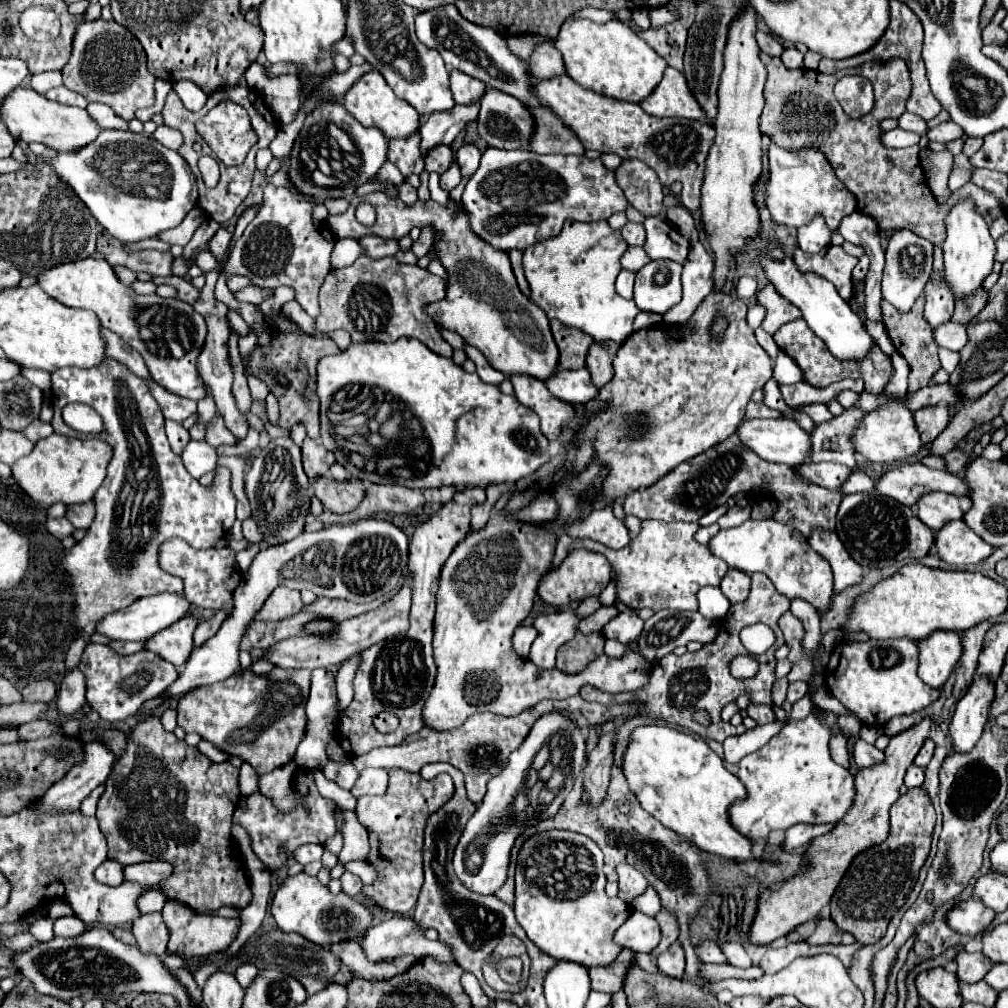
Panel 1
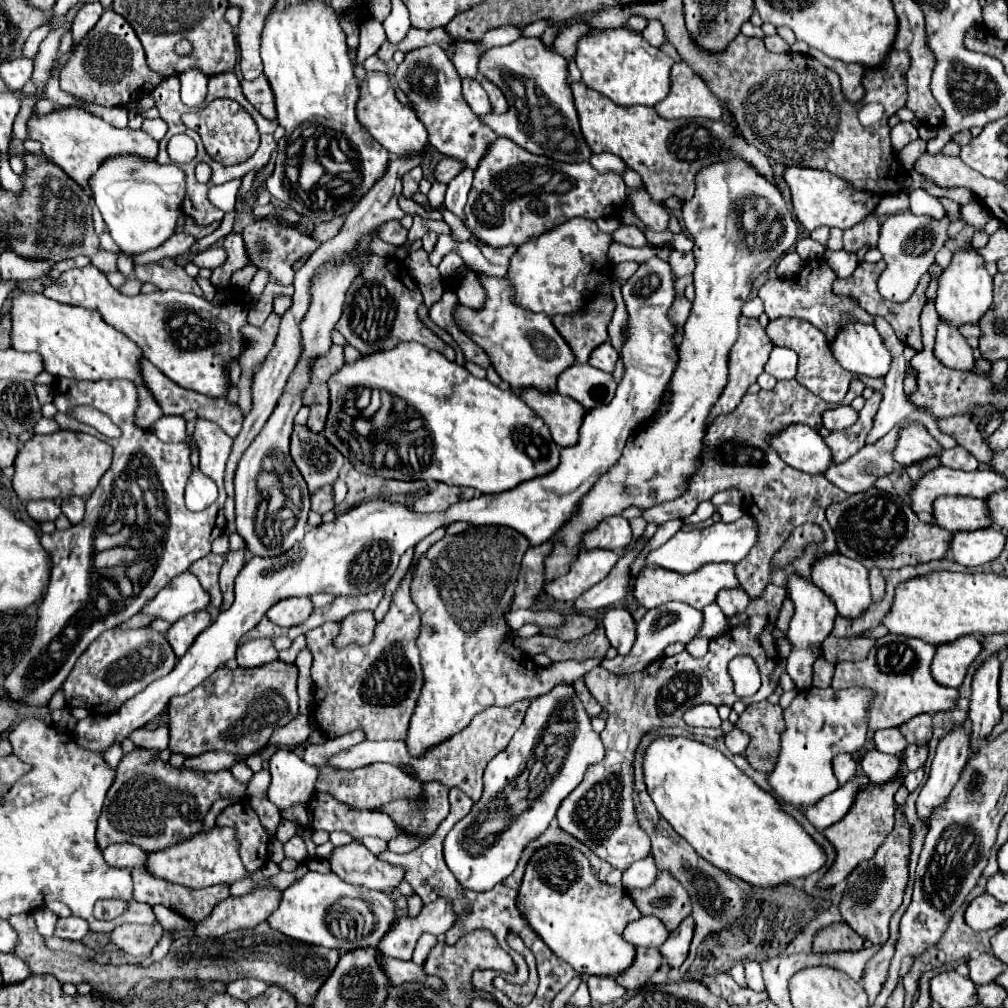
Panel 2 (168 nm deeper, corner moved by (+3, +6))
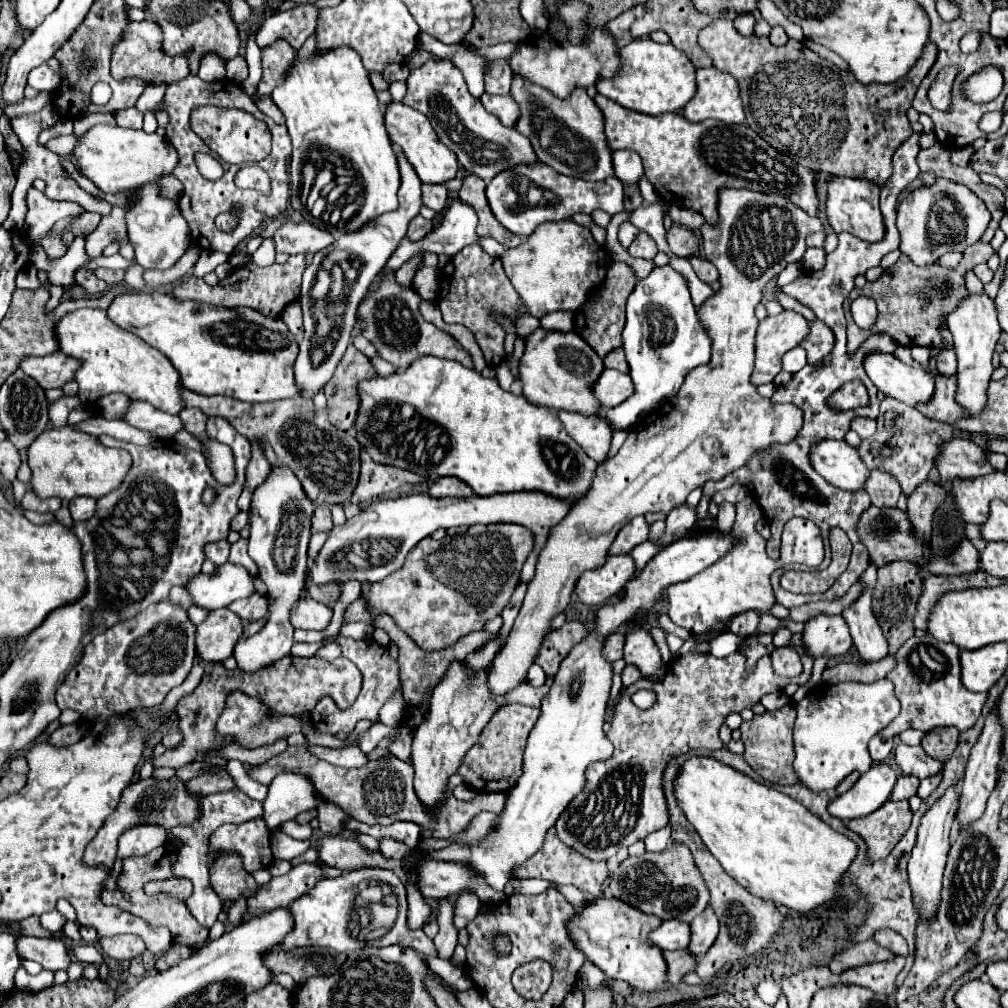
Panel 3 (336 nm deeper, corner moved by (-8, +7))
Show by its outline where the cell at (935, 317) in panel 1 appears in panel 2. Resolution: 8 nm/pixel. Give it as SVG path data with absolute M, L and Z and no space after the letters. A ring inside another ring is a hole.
M940 317L936 327L934 355L952 369L960 369L960 371L974 369L974 355L970 345L958 333L958 329L952 329L952 325L948 325L948 321L940 321Z

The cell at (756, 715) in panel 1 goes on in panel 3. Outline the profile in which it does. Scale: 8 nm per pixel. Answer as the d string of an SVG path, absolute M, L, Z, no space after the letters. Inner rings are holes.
M787 704L775 712L765 712L763 716L755 716L751 722L741 724L741 740L745 744L743 758L751 768L767 782L791 786L797 784L799 778L793 770L793 722L795 722L795 708Z

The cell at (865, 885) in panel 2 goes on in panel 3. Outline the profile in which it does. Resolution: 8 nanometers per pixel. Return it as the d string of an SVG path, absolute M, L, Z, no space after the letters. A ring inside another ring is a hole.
M879 930L873 940L897 956L907 956L907 942L893 930Z

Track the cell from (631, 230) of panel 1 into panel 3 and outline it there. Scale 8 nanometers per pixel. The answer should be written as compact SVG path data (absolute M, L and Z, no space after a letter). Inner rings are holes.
M639 232L639 236L633 240L633 244L627 248L627 252L629 252L629 256L633 256L633 258L653 260L653 256L655 256L659 250L657 250L655 240L653 240L649 234Z

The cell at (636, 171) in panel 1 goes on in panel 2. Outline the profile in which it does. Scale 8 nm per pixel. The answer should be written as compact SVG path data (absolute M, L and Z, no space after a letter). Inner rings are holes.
M646 187L640 189L632 189L630 191L632 197L632 209L634 213L642 219L642 223L652 229L652 231L664 231L666 223L668 223L668 213L664 209L662 203L654 201L652 195L648 193Z

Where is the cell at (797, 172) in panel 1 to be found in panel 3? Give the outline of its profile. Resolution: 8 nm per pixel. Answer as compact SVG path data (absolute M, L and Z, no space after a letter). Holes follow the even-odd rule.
M833 178L827 194L827 218L831 228L841 234L849 232L867 242L879 242L885 236L885 224L879 210L879 186L861 178Z

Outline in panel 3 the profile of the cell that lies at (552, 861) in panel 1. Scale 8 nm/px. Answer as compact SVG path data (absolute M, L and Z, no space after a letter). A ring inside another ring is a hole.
M601 896L593 904L581 908L579 916L571 920L569 932L585 958L599 966L607 978L623 980L639 992L661 992L669 982L667 962L663 960L663 950L649 940L649 932L659 928L659 924L661 920L657 916L643 914L617 898Z

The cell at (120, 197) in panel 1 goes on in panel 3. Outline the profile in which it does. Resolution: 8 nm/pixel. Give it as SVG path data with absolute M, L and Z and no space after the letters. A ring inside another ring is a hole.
M153 184L143 186L137 192L133 208L127 212L129 242L135 248L135 262L145 270L167 270L175 266L189 246L189 224L181 216L177 200L165 200L157 192Z

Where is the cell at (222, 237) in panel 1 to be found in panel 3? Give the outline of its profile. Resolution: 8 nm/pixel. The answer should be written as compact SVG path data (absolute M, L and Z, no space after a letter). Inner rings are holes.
M287 222L277 230L273 240L277 252L287 254L315 254L335 242L329 232L315 228L311 222Z

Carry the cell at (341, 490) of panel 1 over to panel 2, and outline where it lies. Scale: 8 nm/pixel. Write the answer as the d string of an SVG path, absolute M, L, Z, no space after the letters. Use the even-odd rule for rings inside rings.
M332 485L328 489L318 489L314 495L312 495L312 509L318 511L318 513L326 513L330 509L334 509L334 489Z

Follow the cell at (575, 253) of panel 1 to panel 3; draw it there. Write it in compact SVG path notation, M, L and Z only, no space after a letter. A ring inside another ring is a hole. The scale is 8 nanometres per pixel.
M573 220L541 224L521 246L505 252L501 260L513 288L519 292L521 300L535 318L557 310L575 312L591 296L593 286L597 288L607 274L605 250L593 242L593 236L587 228L575 224Z

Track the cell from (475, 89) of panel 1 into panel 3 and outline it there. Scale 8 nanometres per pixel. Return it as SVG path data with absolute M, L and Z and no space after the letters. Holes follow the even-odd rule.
M483 94L481 104L485 106L487 112L497 116L505 126L515 126L519 120L519 104L507 94L507 96L489 96Z

